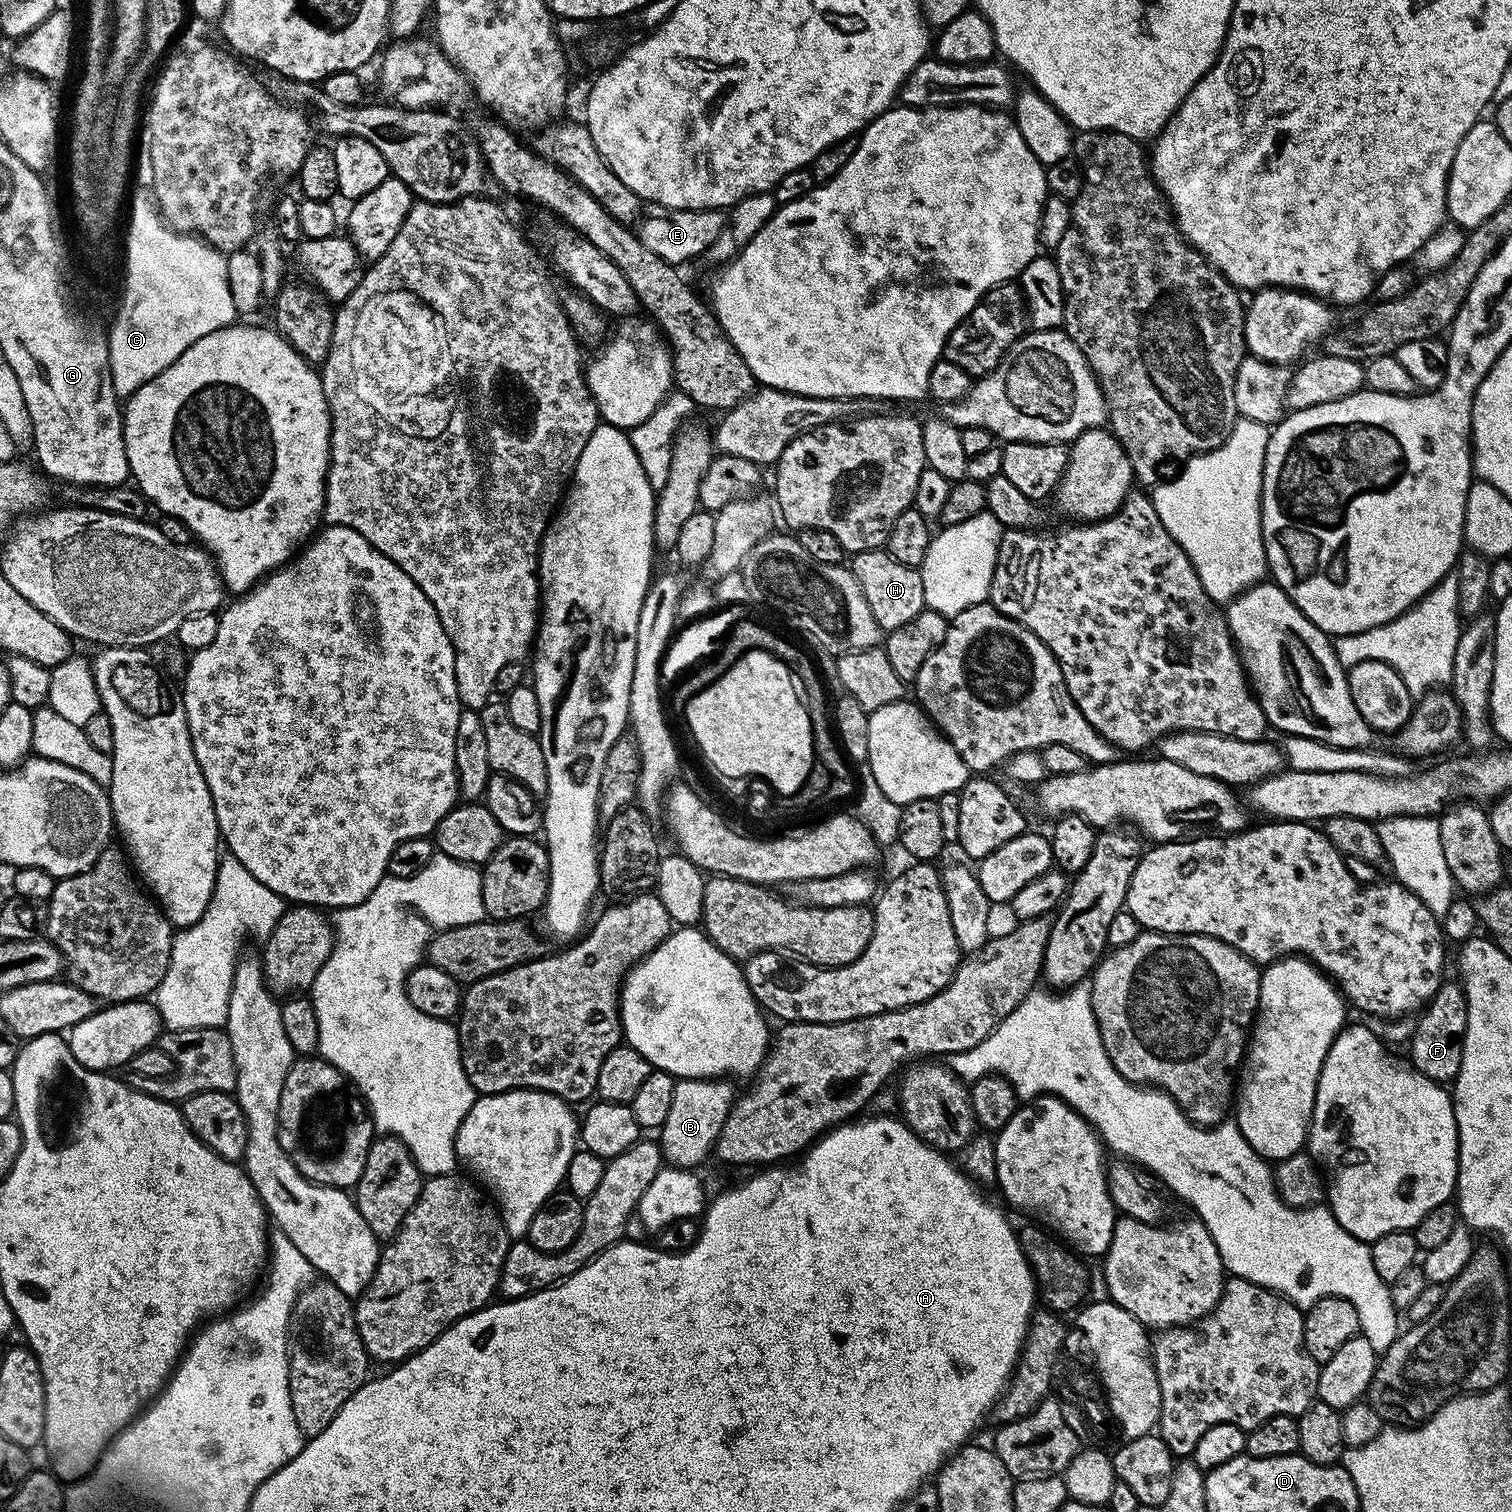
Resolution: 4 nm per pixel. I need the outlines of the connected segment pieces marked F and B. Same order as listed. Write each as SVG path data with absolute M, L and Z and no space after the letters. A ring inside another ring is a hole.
M1456 982L1448 983L1441 983L1439 990L1424 1005L1416 1020L1416 1029L1410 1037L1412 1067L1435 1084L1442 1085L1455 1081L1458 1070L1462 1066L1462 1046L1468 1021L1468 1007L1463 987Z
M724 1078L676 1080L670 1114L666 1114L666 1122L658 1130L658 1143L665 1165L696 1170L707 1156L713 1155L718 1134L738 1096L738 1092L728 1084L731 1083Z

